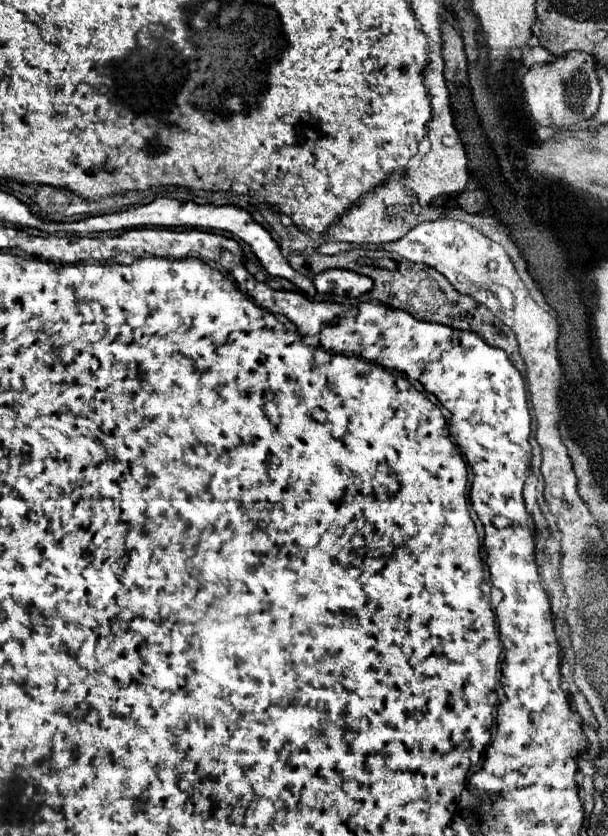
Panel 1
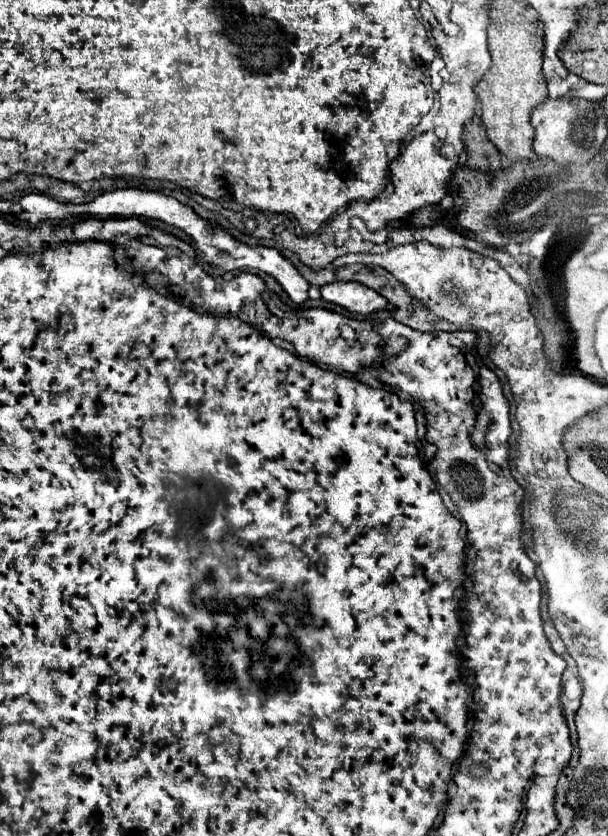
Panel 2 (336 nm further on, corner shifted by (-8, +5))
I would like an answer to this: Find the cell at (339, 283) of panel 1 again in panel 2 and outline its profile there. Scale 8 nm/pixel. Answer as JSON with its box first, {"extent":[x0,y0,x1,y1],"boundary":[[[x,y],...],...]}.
{"extent":[320,281,388,315],"boundary":[[[334,281],[320,287],[320,293],[324,301],[330,301],[352,313],[362,313],[362,315],[380,311],[388,305],[388,301],[380,293],[356,281]]]}

